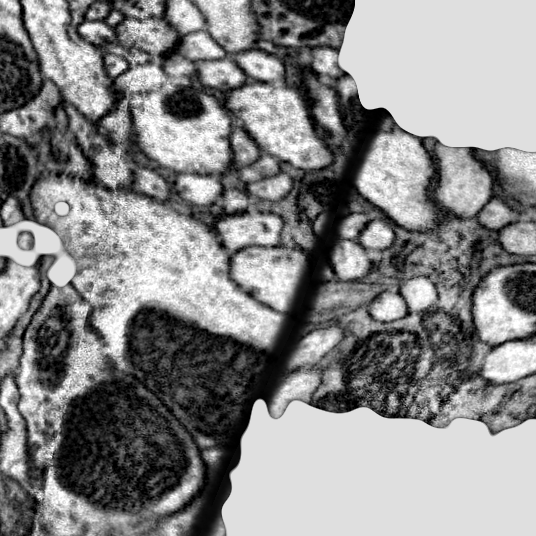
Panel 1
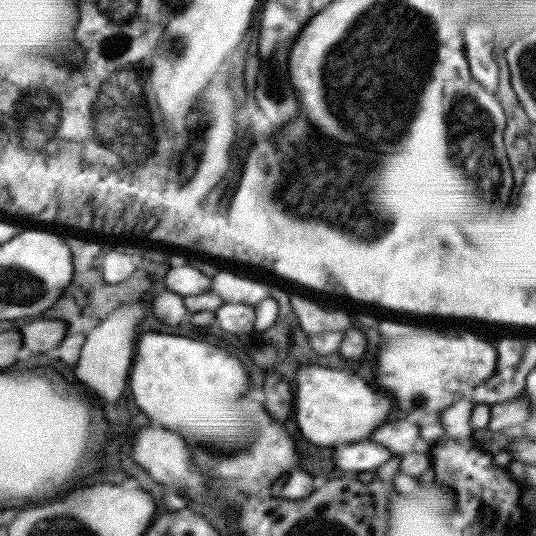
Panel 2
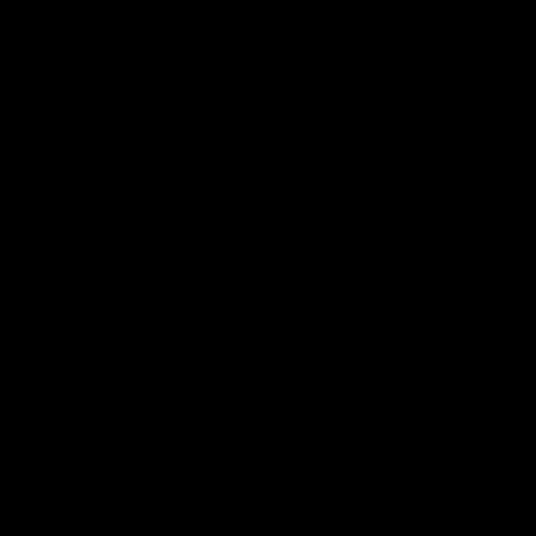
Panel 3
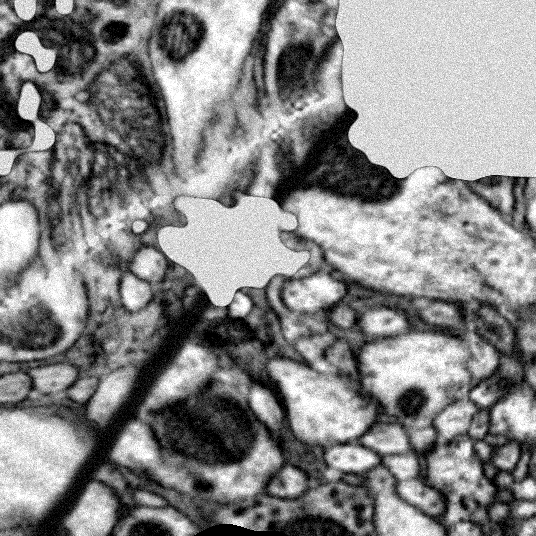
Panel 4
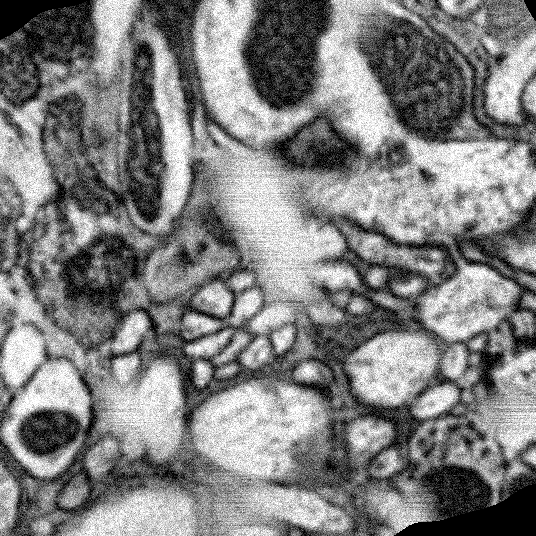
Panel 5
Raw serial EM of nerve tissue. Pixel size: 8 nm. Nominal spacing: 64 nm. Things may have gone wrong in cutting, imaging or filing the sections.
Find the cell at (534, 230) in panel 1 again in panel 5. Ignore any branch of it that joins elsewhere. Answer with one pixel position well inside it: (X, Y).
(103, 457)

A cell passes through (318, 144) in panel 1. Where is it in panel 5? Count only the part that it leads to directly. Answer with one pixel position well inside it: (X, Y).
(392, 370)

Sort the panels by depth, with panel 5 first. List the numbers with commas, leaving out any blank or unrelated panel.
5, 2, 4, 1

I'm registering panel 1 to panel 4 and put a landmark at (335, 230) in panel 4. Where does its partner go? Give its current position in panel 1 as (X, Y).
(203, 283)

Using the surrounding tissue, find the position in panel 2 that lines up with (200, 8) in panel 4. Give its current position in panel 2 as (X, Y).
(192, 19)

